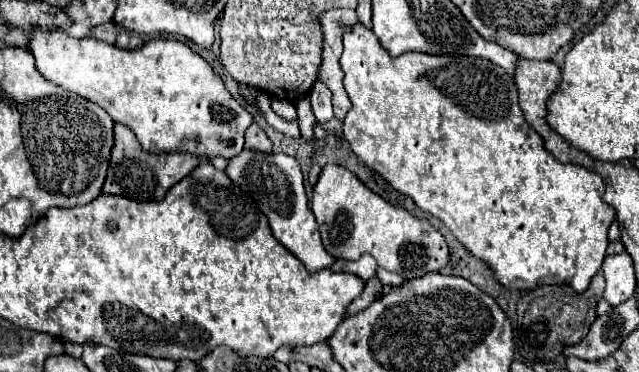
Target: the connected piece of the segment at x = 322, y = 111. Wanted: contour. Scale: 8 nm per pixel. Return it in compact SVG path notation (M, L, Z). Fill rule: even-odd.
M316 80L312 92L310 92L310 100L312 100L312 108L316 114L316 120L322 124L326 120L330 120L332 114L332 92L326 88L326 84L322 80Z

